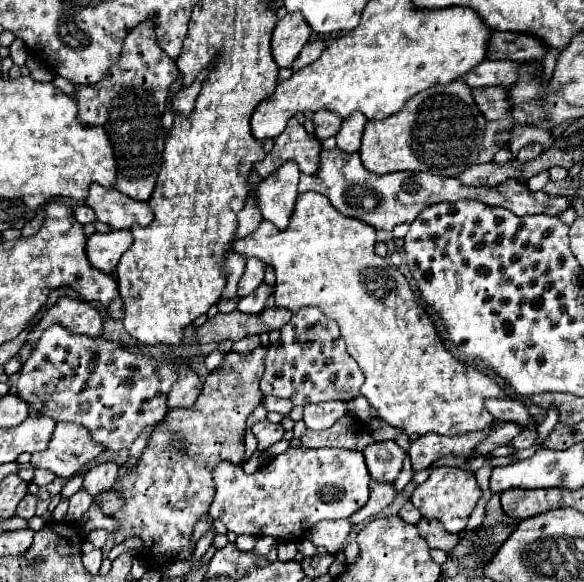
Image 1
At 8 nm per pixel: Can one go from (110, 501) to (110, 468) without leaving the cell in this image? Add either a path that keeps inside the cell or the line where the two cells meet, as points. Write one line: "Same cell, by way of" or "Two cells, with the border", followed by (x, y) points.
Two cells, with the border (94, 500), (99, 495), (101, 495), (101, 493), (112, 490)

